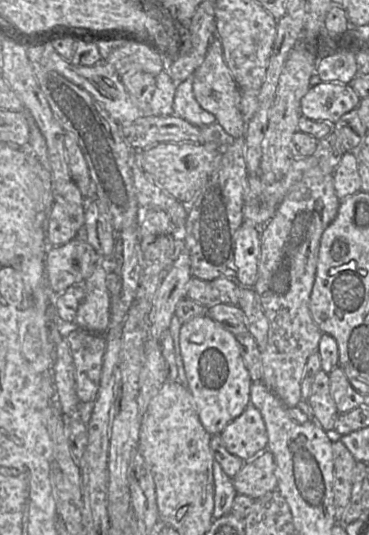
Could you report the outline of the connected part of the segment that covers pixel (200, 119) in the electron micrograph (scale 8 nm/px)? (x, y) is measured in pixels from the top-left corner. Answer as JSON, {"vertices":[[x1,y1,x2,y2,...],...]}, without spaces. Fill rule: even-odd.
{"vertices":[[192,76,176,85,173,115,197,126,207,126,216,122,215,116,204,110,196,101,193,94]]}

